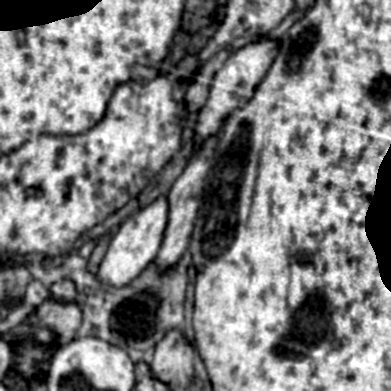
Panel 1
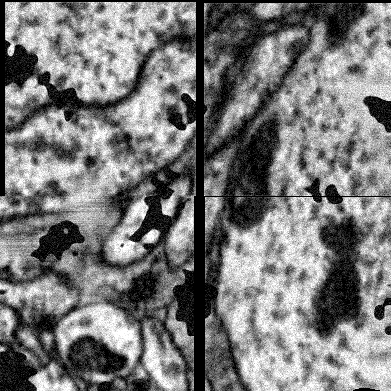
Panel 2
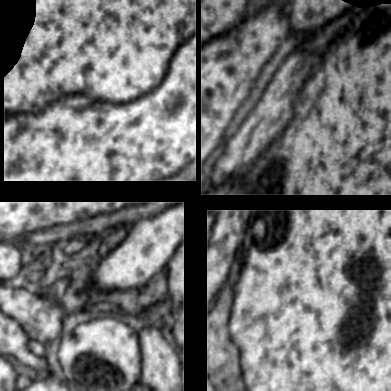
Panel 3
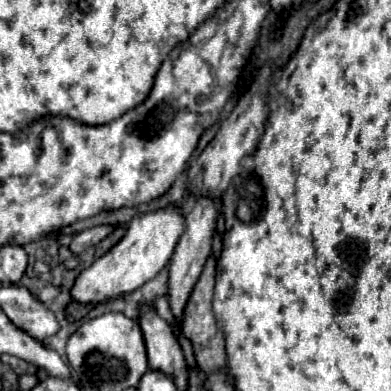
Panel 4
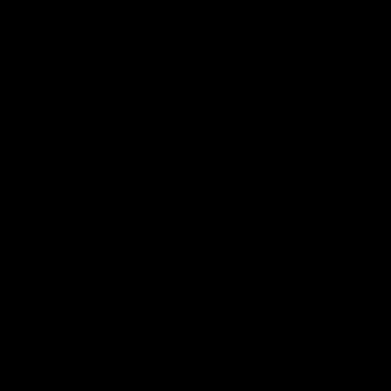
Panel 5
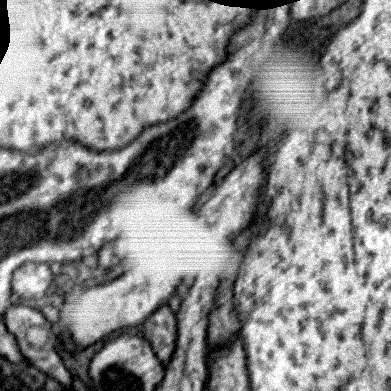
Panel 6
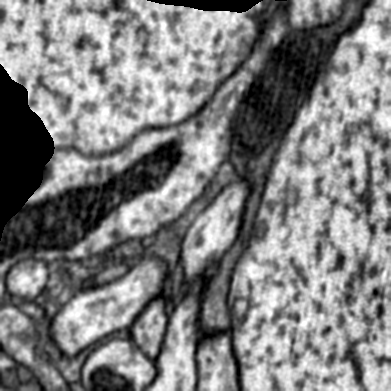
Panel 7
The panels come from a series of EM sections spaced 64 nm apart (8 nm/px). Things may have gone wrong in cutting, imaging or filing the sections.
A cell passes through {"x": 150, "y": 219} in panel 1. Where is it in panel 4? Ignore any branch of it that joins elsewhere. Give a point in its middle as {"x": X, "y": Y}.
{"x": 151, "y": 240}

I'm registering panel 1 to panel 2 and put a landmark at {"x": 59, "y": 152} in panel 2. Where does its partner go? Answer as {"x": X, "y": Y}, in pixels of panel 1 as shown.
{"x": 30, "y": 189}

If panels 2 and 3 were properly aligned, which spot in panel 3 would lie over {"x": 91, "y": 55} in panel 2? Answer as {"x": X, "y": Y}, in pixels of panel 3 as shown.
{"x": 118, "y": 46}

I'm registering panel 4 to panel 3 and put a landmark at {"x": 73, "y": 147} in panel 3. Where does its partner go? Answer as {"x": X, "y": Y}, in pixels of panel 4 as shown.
{"x": 58, "y": 166}

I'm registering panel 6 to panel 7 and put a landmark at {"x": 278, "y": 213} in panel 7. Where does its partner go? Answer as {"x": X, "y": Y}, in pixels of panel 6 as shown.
{"x": 281, "y": 203}

